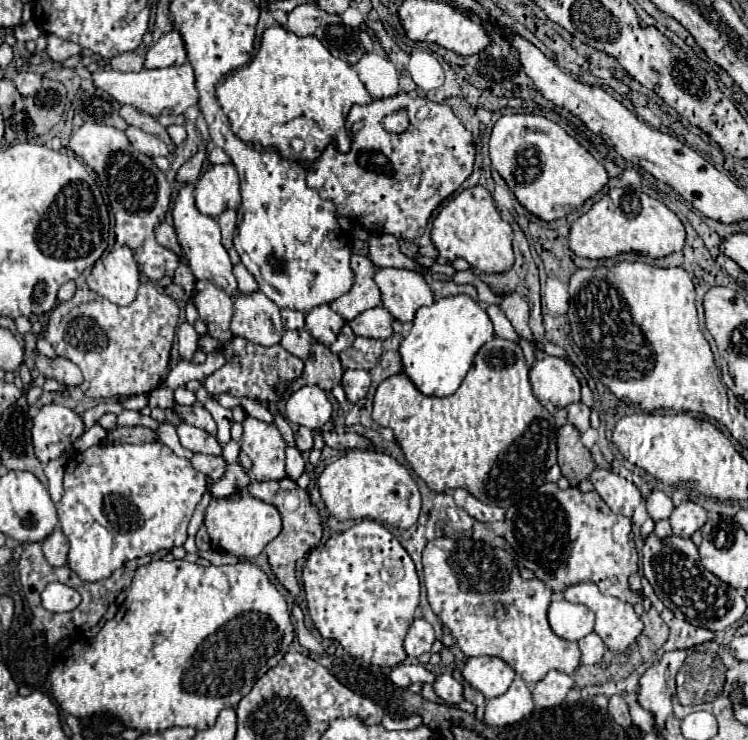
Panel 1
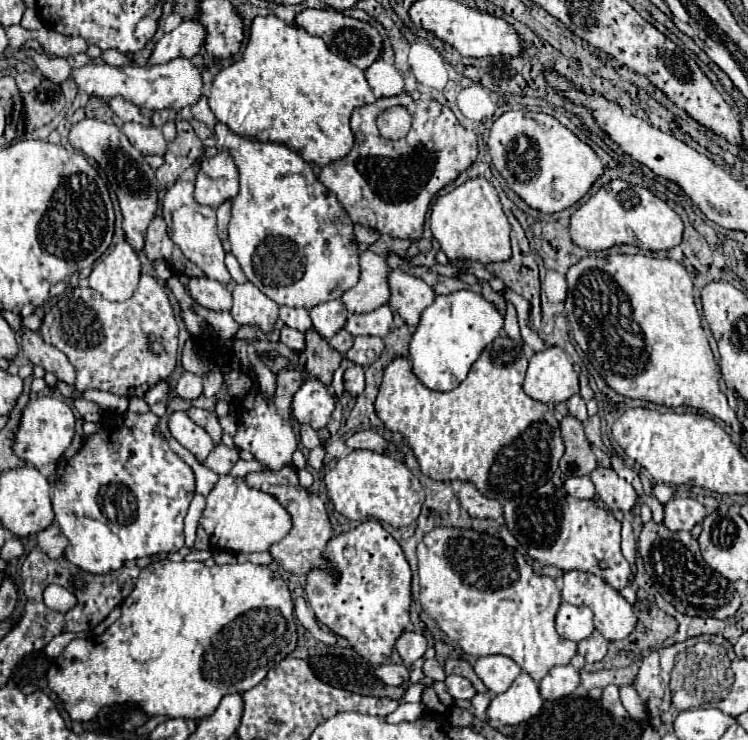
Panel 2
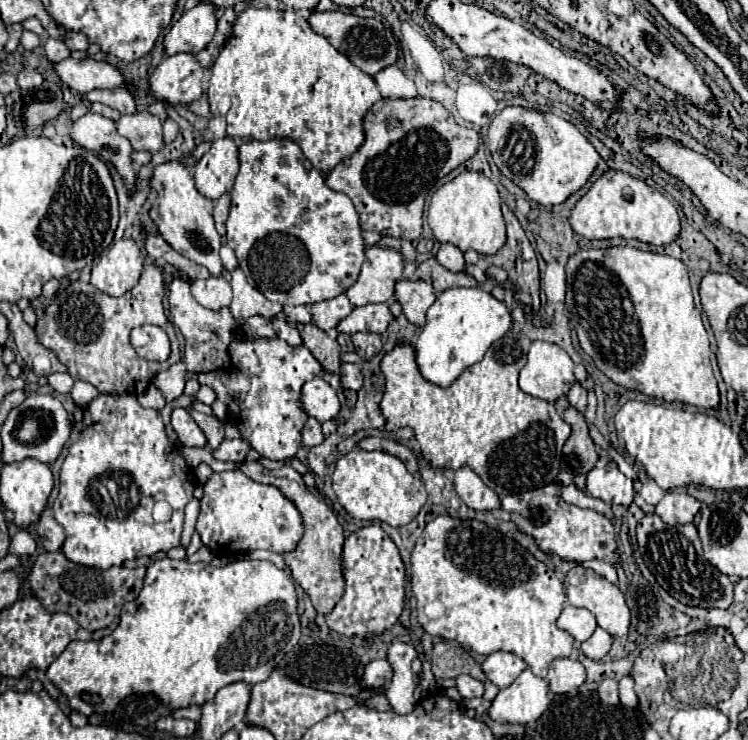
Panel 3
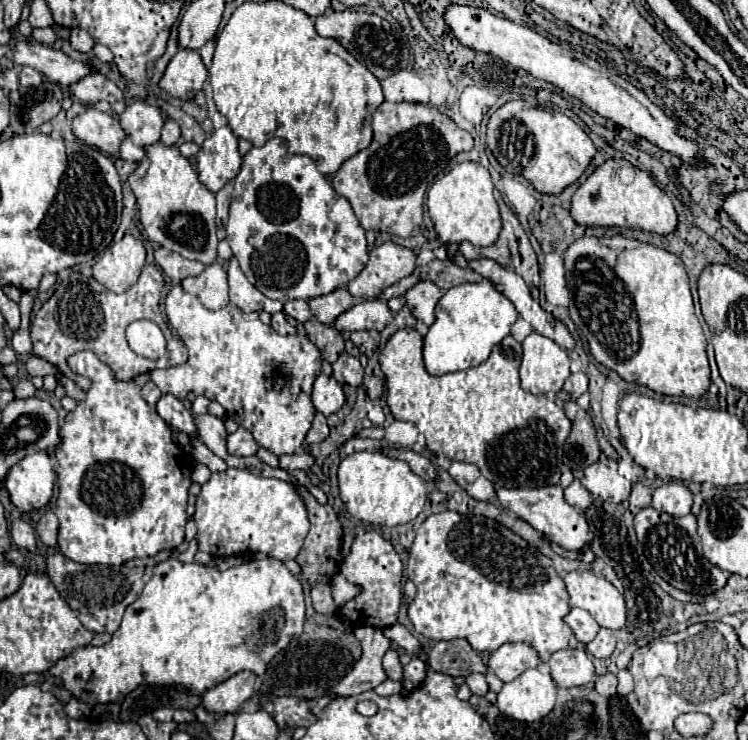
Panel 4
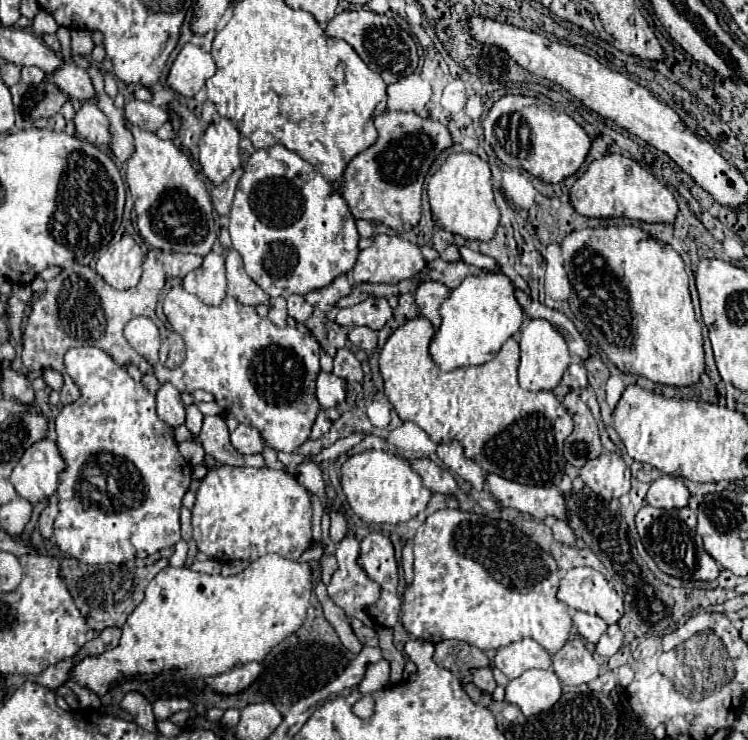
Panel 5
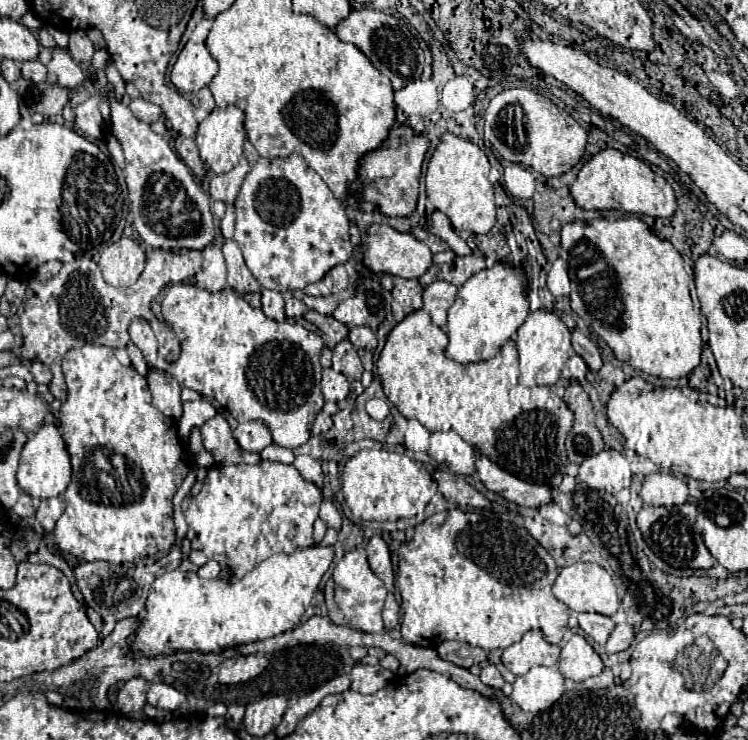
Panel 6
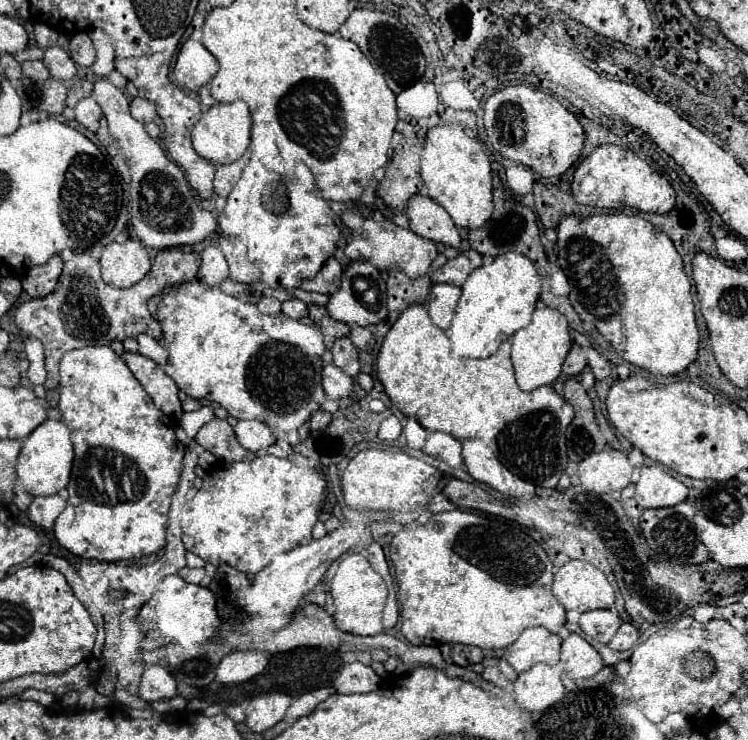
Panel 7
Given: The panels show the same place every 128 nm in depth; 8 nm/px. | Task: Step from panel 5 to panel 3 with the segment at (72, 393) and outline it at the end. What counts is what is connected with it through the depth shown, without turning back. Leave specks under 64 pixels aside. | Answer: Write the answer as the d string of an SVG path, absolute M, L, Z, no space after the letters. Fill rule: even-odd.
M154 264L144 268L140 282L128 294L118 298L104 294L92 284L74 280L56 294L54 302L44 310L44 316L36 322L34 330L38 342L58 356L58 360L68 368L74 380L90 382L100 392L142 394L156 372L180 362L174 326L168 322L162 306L164 290L163 273ZM136 324L156 324L166 330L172 342L170 358L164 364L152 364L150 374L142 374L140 356L134 352L128 340L130 328L134 328Z

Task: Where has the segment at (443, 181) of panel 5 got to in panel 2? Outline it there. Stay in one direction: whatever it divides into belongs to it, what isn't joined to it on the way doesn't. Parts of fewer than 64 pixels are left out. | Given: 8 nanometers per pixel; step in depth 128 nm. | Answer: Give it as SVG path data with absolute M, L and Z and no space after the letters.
M470 178L452 192L438 196L430 214L430 228L450 260L466 258L488 264L510 256L510 224L502 212L496 188L486 178Z

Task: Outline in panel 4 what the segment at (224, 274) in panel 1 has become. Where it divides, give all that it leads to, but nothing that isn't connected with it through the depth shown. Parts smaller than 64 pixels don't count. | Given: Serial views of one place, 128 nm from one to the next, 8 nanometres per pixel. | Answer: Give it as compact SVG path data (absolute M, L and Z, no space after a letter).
M154 142L144 148L146 158L138 162L136 170L128 176L130 188L136 194L140 222L152 242L162 248L174 250L184 258L212 264L216 260L216 206L214 194L198 180L196 170L176 146Z

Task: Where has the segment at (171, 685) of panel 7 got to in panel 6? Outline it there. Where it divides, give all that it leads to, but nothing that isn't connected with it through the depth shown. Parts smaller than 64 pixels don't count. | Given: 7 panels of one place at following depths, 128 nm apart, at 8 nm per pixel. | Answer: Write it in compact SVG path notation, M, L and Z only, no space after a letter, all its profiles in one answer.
M162 680L150 684L150 688L146 692L146 698L148 698L150 706L164 708L164 710L176 710L178 706L182 706L186 702L186 696L182 692L178 692L176 688L168 686Z

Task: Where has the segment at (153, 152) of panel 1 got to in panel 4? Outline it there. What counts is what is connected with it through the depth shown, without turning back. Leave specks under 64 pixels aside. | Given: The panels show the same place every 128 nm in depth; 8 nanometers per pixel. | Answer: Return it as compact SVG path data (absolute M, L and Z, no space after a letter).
M132 102L120 114L120 126L132 138L136 146L148 146L160 140L160 128L164 124L162 112L146 102Z

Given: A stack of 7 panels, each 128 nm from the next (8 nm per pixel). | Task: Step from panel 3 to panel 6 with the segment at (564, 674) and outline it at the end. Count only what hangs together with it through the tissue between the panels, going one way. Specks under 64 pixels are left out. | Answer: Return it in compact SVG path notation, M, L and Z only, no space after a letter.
M574 634L560 652L558 668L564 678L582 682L586 678L598 676L602 672L604 664L598 658L598 654L592 650L592 646L584 640L584 636Z

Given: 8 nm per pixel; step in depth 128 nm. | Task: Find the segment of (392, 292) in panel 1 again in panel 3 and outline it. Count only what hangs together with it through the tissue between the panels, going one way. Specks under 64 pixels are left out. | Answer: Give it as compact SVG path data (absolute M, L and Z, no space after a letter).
M400 280L400 282L396 282L394 298L400 302L406 318L412 324L424 326L426 324L426 312L434 304L436 292L434 292L432 284L428 284L424 280L416 280L416 282Z

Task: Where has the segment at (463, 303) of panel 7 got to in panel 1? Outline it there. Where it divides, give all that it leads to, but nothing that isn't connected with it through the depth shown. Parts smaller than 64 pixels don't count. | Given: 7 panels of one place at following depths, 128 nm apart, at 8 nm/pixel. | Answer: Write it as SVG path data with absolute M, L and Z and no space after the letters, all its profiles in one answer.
M468 294L440 298L432 306L422 306L416 312L412 332L400 344L400 356L402 356L404 372L408 374L408 378L416 384L416 388L422 394L426 394L426 396L450 396L456 392L456 388L464 380L466 372L470 370L476 352L492 338L494 338L494 324L490 320L490 316L486 314L486 310L482 310L476 300L472 300Z

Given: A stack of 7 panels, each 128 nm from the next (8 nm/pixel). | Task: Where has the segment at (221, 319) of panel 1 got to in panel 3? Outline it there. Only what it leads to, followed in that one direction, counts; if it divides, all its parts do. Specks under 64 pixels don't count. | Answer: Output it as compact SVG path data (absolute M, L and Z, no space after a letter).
M210 276L206 280L192 282L192 296L204 308L220 310L232 302L232 288L224 276Z

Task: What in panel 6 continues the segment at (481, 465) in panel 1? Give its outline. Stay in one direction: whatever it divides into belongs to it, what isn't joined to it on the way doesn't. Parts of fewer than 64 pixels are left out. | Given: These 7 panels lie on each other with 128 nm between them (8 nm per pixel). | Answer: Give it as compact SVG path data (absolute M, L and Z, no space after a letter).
M416 310L408 314L402 322L398 322L386 338L382 354L376 362L378 378L382 390L390 404L408 418L418 420L430 432L438 430L454 430L458 432L476 452L488 456L494 464L500 464L504 472L512 472L512 476L520 476L520 480L528 480L532 484L544 486L560 486L564 476L566 448L564 442L568 432L572 430L574 416L568 410L566 402L558 398L550 388L534 388L534 396L530 388L520 386L518 382L518 354L512 340L502 346L502 352L490 360L474 362L474 364L458 364L446 356L446 334L428 320L424 310Z

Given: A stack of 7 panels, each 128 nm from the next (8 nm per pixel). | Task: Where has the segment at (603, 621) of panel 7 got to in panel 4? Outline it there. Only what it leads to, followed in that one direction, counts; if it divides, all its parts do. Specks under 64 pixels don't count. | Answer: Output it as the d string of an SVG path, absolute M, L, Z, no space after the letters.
M572 608L564 620L574 630L574 636L578 638L578 642L582 642L582 644L592 642L600 630L598 622L582 608Z

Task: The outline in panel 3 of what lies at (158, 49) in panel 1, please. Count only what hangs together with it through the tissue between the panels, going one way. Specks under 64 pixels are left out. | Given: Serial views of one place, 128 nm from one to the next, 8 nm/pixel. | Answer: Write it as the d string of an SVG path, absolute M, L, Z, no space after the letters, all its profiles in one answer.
M200 2L192 10L184 12L178 22L164 36L166 54L192 52L198 54L208 46L216 32L216 6L212 2Z

